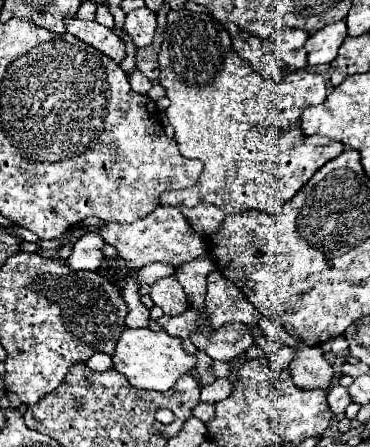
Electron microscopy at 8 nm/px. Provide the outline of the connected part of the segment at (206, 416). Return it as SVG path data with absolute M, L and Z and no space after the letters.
M200 402L194 410L192 410L192 414L200 420L200 422L208 422L208 420L212 420L214 418L214 406L212 404L204 404L204 402Z

